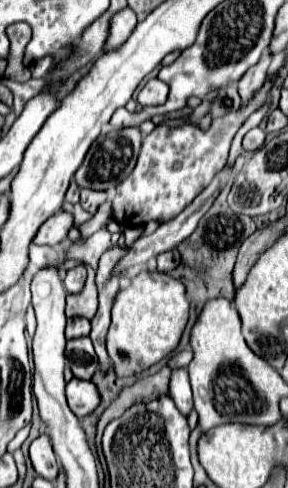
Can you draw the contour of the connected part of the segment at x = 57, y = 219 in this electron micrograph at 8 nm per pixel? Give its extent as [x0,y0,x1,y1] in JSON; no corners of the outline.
[32,211,72,247]

